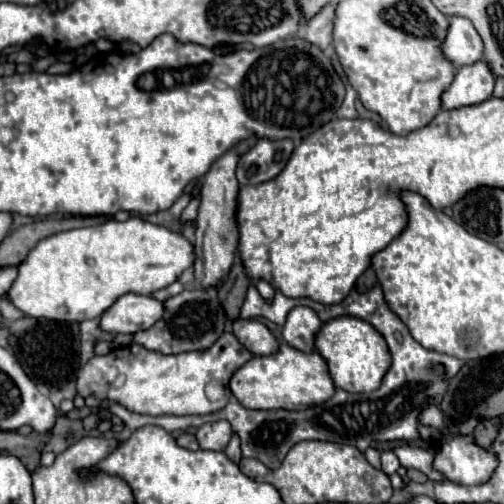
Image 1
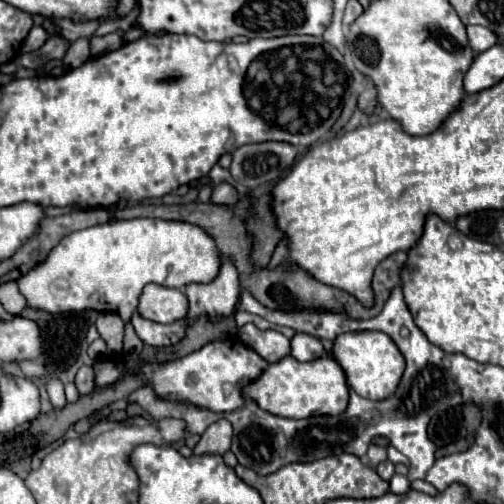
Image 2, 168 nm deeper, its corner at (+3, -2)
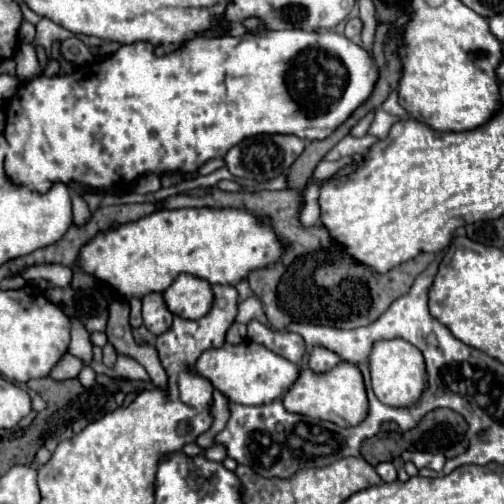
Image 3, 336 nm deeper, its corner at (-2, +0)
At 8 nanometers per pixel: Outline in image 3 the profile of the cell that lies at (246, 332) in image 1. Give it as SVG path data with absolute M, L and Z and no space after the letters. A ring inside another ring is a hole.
M258 320L248 322L248 340L266 346L268 350L280 354L290 362L300 362L306 354L306 344L300 334L294 332L276 332Z

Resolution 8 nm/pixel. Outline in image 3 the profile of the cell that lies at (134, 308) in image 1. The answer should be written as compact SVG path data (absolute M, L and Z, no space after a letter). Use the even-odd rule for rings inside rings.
M180 274L176 282L164 290L164 298L172 314L184 316L188 320L198 320L208 314L214 302L212 284L190 274Z

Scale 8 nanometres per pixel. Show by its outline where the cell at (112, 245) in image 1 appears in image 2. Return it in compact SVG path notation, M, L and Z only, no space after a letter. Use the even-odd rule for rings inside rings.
M131 218L131 220L111 220L107 224L97 224L95 228L85 228L65 236L43 262L39 262L31 272L17 280L19 292L25 296L29 308L39 308L49 314L63 312L119 312L125 324L131 320L137 298L145 284L159 284L165 288L183 288L191 282L211 282L219 272L219 250L215 242L205 234L203 228L187 222L169 222L157 218Z

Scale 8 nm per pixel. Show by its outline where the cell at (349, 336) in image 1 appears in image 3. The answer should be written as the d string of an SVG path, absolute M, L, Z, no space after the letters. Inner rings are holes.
M400 338L380 340L374 344L370 354L370 374L372 374L372 388L378 400L394 408L414 408L420 402L424 386L428 386L424 356L420 354L420 350L416 350L416 346Z

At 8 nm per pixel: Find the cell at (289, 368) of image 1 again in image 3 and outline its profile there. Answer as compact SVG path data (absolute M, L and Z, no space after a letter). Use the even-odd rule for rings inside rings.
M340 362L336 368L332 368L326 374L314 374L312 370L304 368L300 372L300 378L294 382L294 386L284 394L284 408L288 412L296 412L310 418L328 420L336 426L356 426L368 416L368 396L362 372L358 366Z

